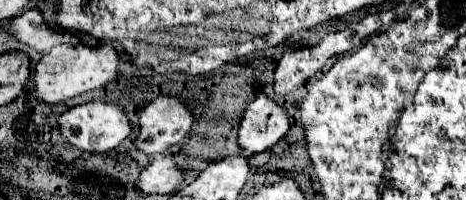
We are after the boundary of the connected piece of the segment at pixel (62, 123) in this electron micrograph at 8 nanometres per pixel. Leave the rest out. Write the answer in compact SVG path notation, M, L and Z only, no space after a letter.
M89 101L89 103L83 103L83 105L71 107L69 111L65 111L59 117L59 127L61 127L63 137L71 145L85 149L85 151L97 151L97 153L105 153L105 151L115 149L133 131L133 125L131 125L131 121L129 121L129 117L127 117L127 113L121 105L101 103L101 101Z

